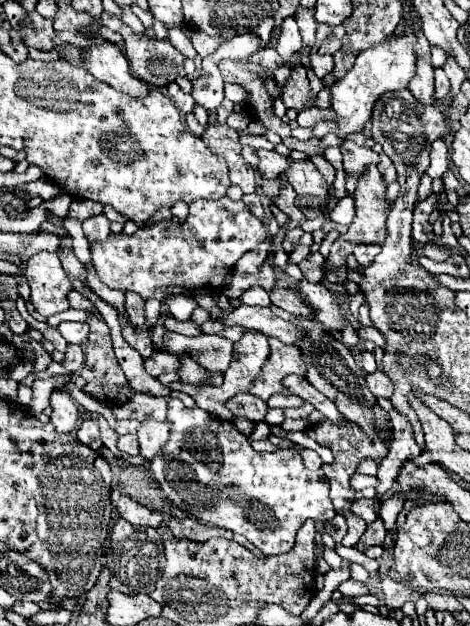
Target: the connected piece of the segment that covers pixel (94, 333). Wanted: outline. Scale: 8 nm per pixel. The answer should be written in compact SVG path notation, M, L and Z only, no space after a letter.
M87 314L87 322L91 326L91 334L89 334L89 342L85 346L85 366L83 366L83 378L87 380L85 386L85 394L89 394L91 398L97 398L99 402L105 402L107 406L119 406L125 404L127 400L131 400L137 392L133 388L129 388L125 374L113 354L113 346L111 346L111 336L109 336L109 326L97 318L91 318L91 314Z

